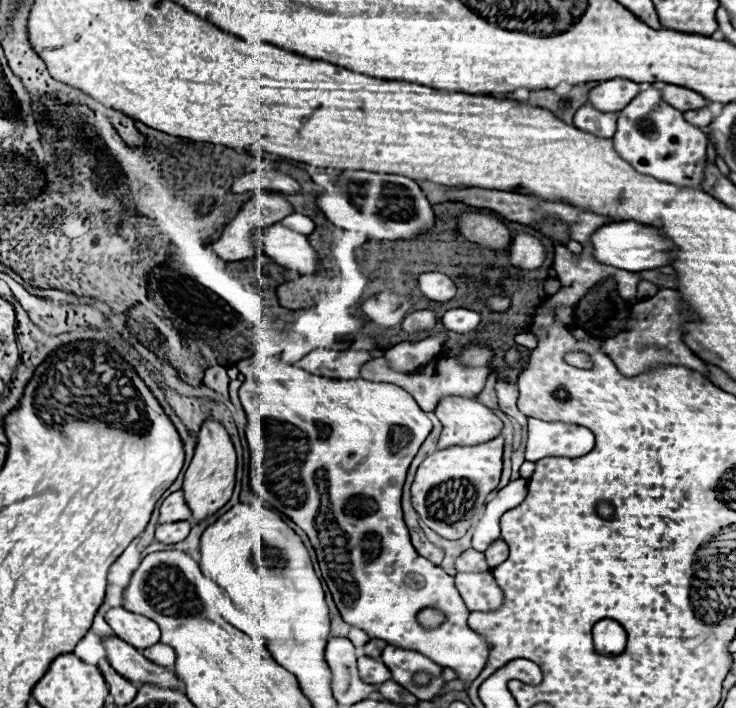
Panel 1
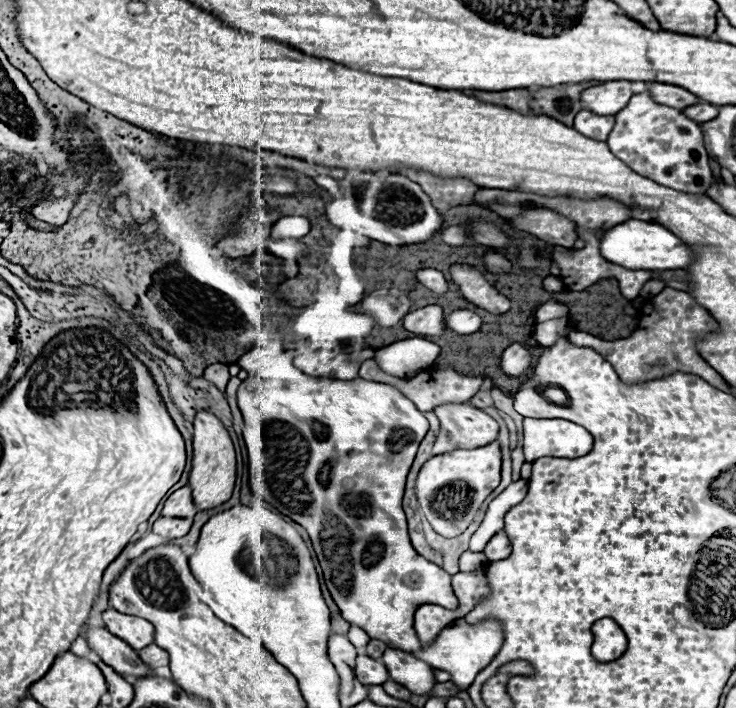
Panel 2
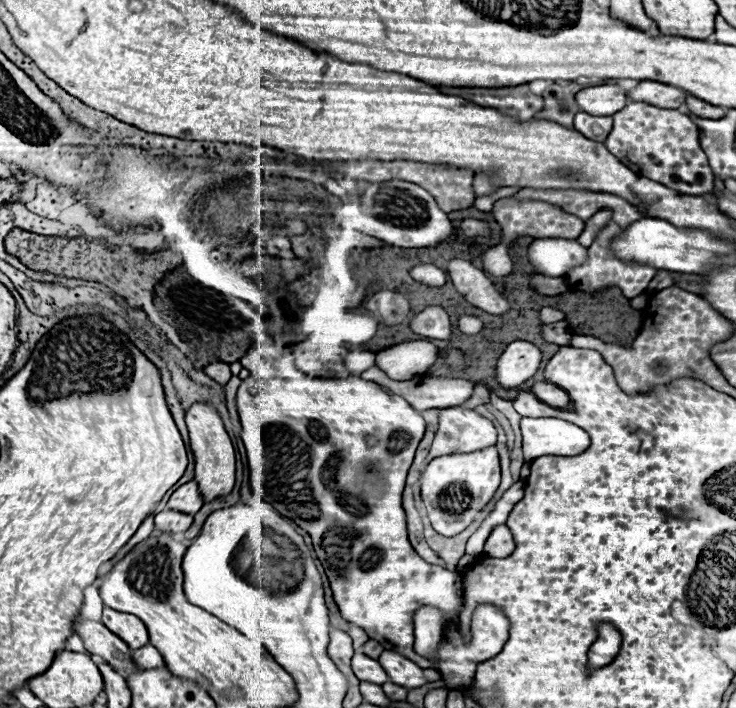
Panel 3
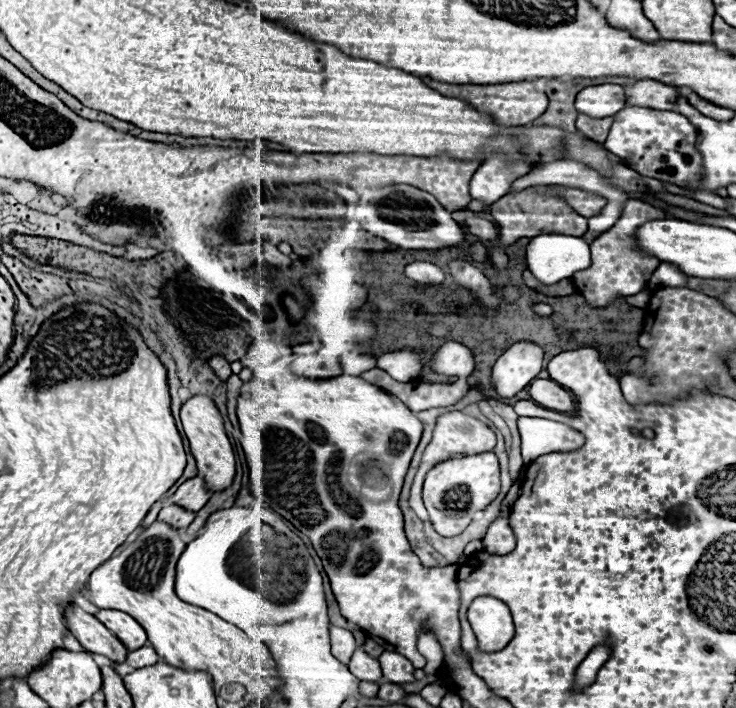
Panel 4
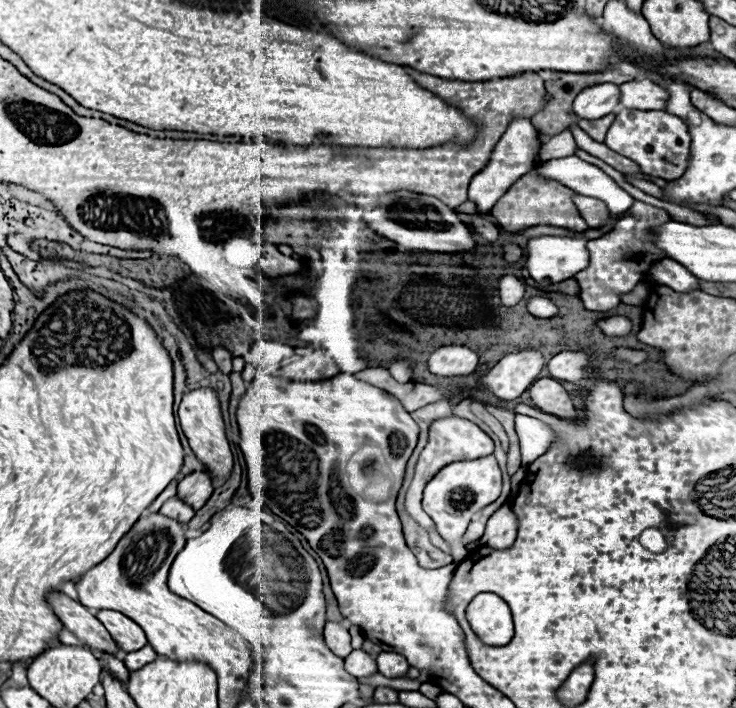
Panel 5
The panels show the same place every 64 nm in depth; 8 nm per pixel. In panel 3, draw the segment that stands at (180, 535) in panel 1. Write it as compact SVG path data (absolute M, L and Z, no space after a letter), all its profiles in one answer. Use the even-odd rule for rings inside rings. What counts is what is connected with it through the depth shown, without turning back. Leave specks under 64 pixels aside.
M164 510L154 518L154 528L168 534L182 534L190 528L190 524L192 524L192 516L172 510Z

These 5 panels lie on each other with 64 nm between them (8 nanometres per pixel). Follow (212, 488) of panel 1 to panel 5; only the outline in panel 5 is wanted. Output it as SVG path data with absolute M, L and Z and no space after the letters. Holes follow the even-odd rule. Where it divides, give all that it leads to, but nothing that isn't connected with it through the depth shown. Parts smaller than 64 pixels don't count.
M210 388L192 390L188 396L182 398L182 404L178 408L180 426L190 442L190 448L194 450L196 458L206 466L206 472L212 480L226 480L232 474L232 452L226 438L226 428L222 420L220 402L216 398L216 392Z

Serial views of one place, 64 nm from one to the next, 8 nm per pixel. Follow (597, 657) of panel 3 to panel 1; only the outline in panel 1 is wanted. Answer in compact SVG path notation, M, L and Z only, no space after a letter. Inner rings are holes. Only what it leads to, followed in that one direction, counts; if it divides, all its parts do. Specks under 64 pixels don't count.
M613 620L597 622L592 628L592 636L597 652L603 655L620 654L626 647L626 632Z

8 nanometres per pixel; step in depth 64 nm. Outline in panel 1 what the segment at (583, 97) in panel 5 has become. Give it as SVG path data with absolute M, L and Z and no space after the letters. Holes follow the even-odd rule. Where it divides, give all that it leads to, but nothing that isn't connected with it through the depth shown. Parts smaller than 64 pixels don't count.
M614 78L592 88L588 94L588 104L604 112L620 112L626 104L630 104L638 96L638 92L640 88L636 82Z

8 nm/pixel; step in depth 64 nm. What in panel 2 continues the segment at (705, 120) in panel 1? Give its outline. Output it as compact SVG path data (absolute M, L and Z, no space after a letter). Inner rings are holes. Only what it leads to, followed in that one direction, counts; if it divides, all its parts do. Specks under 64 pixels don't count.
M702 102L702 104L696 104L696 106L690 106L690 108L686 108L686 110L684 110L684 114L686 114L688 118L692 118L694 122L698 122L698 124L704 124L704 122L708 122L708 120L716 118L716 114L718 114L718 108L716 108L716 106L712 106L712 104L706 104L706 102Z

